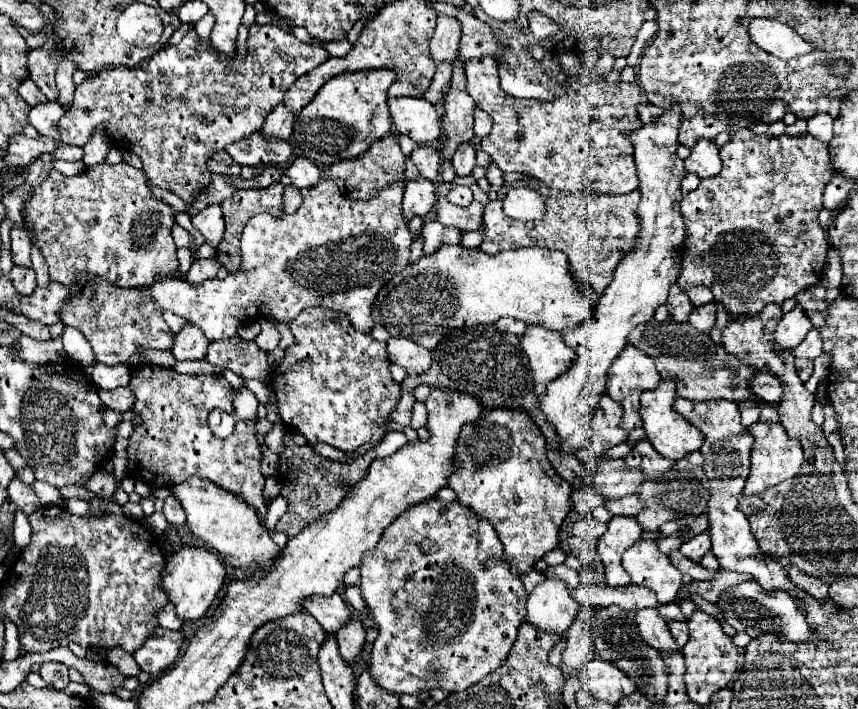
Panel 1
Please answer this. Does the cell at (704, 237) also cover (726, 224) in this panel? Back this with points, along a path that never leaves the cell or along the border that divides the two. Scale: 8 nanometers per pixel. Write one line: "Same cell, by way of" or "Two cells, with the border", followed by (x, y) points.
Same cell, by way of (713, 233)

